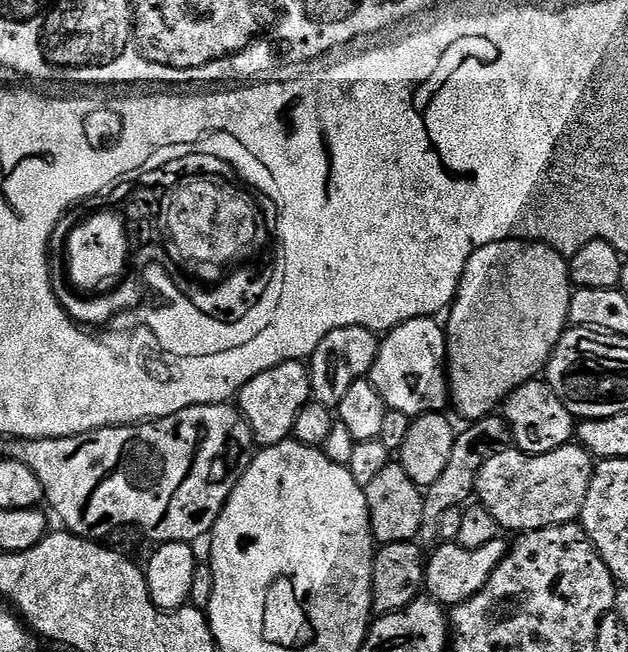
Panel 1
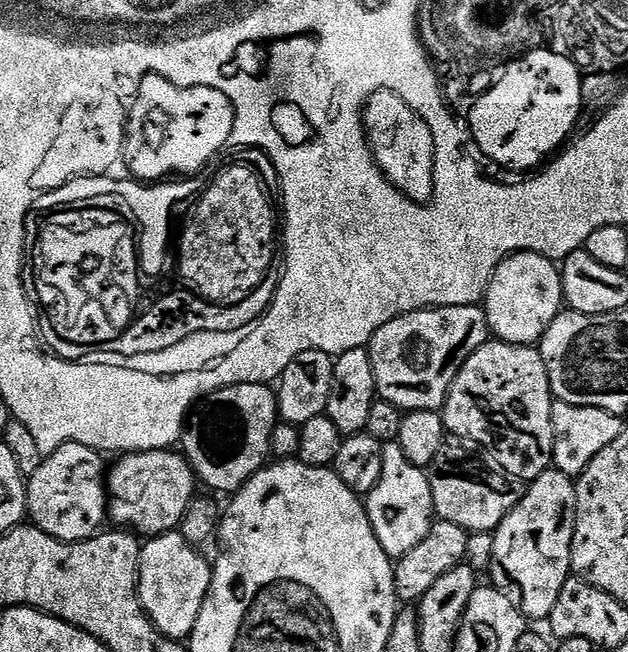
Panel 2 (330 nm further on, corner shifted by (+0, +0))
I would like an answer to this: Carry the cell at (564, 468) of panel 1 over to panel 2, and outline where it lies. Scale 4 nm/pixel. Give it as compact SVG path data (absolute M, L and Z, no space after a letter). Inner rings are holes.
M464 464L461 468L452 468L449 472L432 472L428 477L430 490L432 491L432 510L439 519L446 522L454 522L454 526L462 526L469 534L473 532L495 532L496 527L518 506L526 491L523 480L514 480L511 476L495 471L487 466L479 468L476 464Z

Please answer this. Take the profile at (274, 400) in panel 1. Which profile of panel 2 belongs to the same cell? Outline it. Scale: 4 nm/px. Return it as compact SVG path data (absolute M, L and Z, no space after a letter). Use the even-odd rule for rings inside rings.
M235 384L220 388L199 401L189 415L182 437L182 455L191 462L203 487L205 484L213 488L208 489L213 493L235 494L269 463L277 423L276 392L269 385Z

